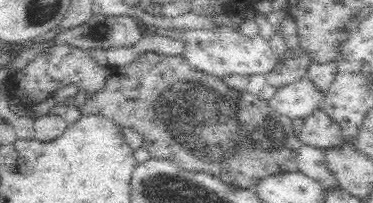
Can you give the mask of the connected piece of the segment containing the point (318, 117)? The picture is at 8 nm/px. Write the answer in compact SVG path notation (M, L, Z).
M322 108L304 119L304 125L298 135L303 144L322 150L339 148L348 143L341 126L333 121Z

